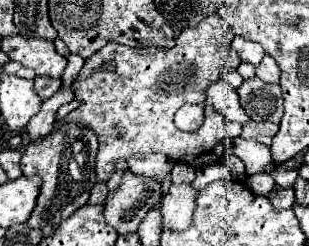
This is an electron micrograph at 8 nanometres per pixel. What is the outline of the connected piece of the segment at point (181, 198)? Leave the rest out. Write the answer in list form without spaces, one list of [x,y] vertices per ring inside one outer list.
[[[173,184],[161,202],[163,230],[187,230],[187,226],[191,226],[195,198],[197,192],[193,190],[193,186]]]

